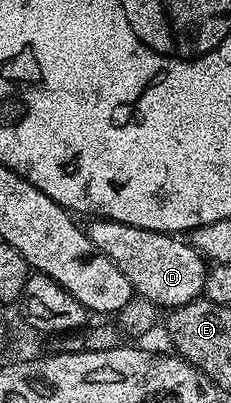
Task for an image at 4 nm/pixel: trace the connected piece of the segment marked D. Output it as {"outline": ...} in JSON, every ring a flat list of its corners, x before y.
{"outline":[[96,218,89,224,91,225,87,225,86,231,91,244,106,254,118,266,122,274,126,275,135,295,150,298,150,302,154,302,156,307,161,310,180,308,183,304,189,304,191,300,201,299,208,266,203,256,196,251,189,241,171,233,142,230,140,227,120,223,117,220]]}

